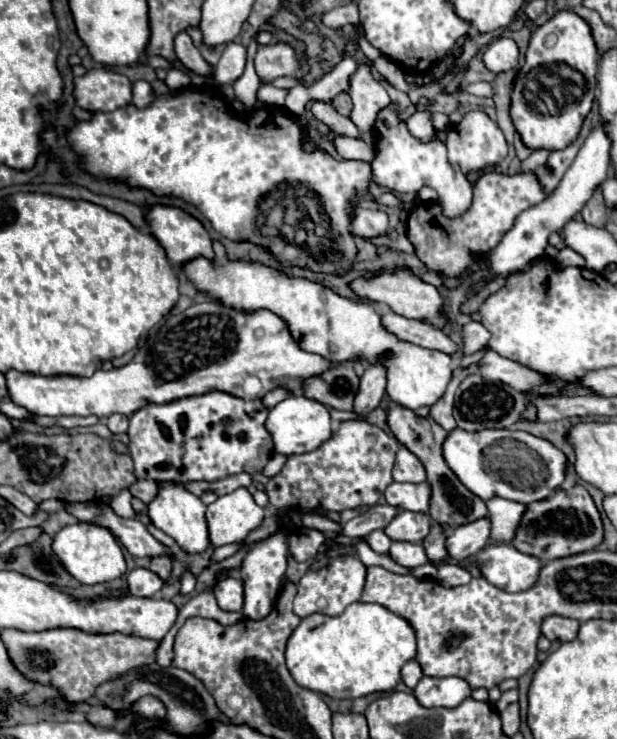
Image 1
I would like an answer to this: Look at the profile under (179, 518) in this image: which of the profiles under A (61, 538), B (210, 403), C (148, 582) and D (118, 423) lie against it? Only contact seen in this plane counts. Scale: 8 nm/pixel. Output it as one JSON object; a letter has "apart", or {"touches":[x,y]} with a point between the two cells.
{"A":"apart","B":{"touches":[170,481]},"C":"apart","D":"apart"}

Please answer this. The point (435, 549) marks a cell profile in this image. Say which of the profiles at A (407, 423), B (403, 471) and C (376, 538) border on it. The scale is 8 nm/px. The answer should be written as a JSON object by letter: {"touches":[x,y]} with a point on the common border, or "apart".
{"A":{"touches":[440,525]},"B":"apart","C":"apart"}

